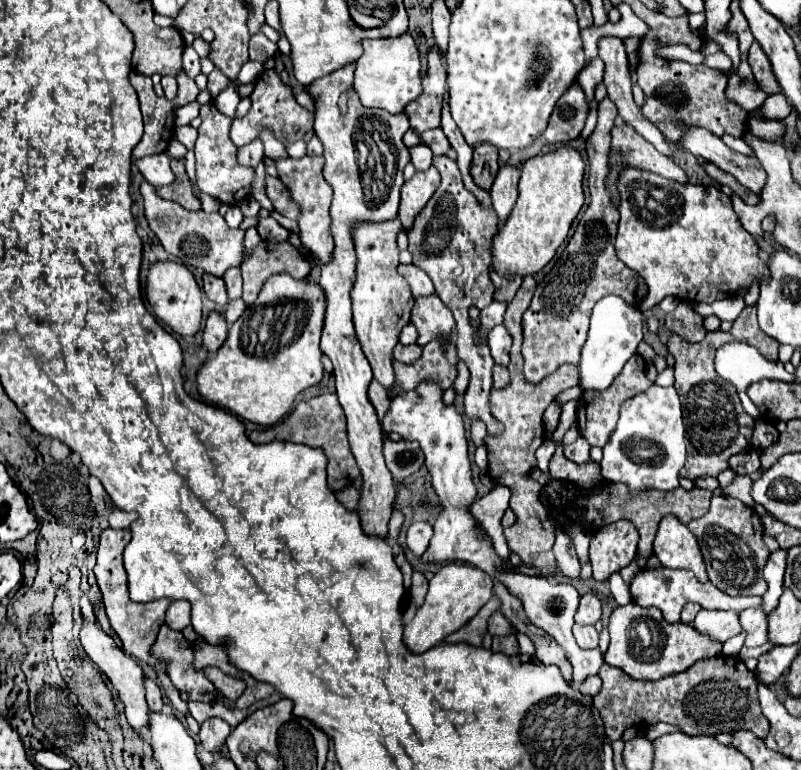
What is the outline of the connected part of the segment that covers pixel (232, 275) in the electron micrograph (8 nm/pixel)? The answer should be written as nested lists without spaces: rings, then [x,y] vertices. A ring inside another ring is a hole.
[[[240,268],[226,270],[224,282],[226,282],[226,288],[228,288],[228,298],[230,300],[238,300],[242,296],[242,274],[240,274]]]

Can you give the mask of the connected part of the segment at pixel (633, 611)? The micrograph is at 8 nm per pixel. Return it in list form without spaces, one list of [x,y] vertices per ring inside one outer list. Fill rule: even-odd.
[[[634,602],[618,606],[610,616],[610,646],[604,660],[624,670],[634,680],[660,680],[670,674],[688,670],[692,664],[722,654],[722,642],[698,634],[690,624],[668,624],[658,608],[642,608]]]

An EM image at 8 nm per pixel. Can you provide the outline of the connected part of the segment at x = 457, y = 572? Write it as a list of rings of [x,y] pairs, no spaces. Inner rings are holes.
[[[460,562],[444,564],[430,580],[430,588],[424,604],[418,608],[414,620],[404,628],[406,646],[412,652],[422,654],[428,648],[444,642],[448,634],[460,630],[468,620],[472,620],[472,616],[478,614],[478,610],[490,600],[492,586],[494,586],[492,578],[482,570],[478,570],[476,566],[460,564]]]

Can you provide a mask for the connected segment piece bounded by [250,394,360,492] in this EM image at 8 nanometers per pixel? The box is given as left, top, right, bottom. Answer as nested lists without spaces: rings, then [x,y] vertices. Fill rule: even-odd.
[[[324,394],[308,402],[300,402],[282,422],[266,430],[250,432],[250,440],[256,444],[266,444],[272,440],[288,440],[288,442],[300,442],[312,448],[322,448],[328,456],[328,486],[330,490],[336,490],[336,492],[350,486],[360,476],[360,468],[350,452],[348,438],[346,438],[346,416],[336,394]]]

